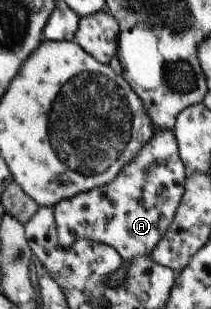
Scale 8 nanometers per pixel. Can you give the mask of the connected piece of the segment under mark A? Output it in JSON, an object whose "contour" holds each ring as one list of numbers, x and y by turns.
{"contour":[[156,128,151,138,137,151,135,158,119,170,119,174,112,182,80,192,71,198,64,198,52,206,58,243,66,249,79,240,90,240,115,249,122,258,122,264,106,280,106,285,114,287,124,279,124,270,130,260,151,252,167,230,183,194,183,182,185,182,185,168,178,157,173,131]]}

